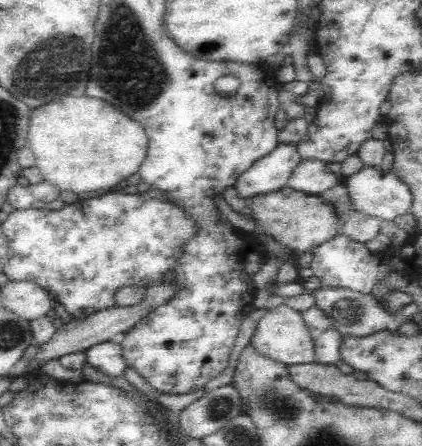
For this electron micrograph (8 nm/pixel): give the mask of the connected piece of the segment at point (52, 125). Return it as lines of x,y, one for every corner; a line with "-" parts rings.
65,95
57,101
35,106
30,115
26,137
26,145
36,157
34,169
42,173
45,181
61,190
71,190
77,194
100,189
111,191
111,187
136,173
145,159
146,143
145,132
136,121
127,115
121,115
113,105
105,103
103,99
93,99
87,95

